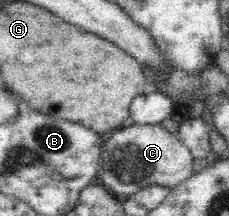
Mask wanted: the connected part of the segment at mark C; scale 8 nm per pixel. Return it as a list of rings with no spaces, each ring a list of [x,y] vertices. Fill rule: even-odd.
[[[160,123],[121,126],[102,142],[100,153],[97,183],[102,184],[113,195],[132,196],[153,184],[175,188],[195,174],[190,149],[181,138],[169,133]]]

